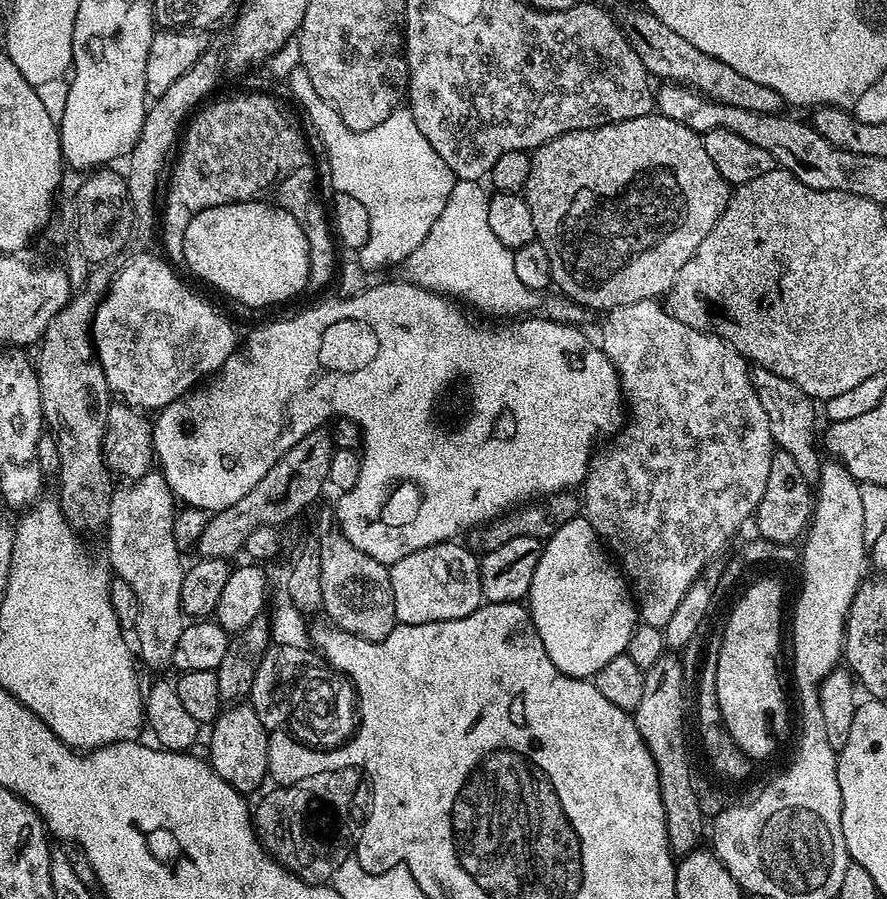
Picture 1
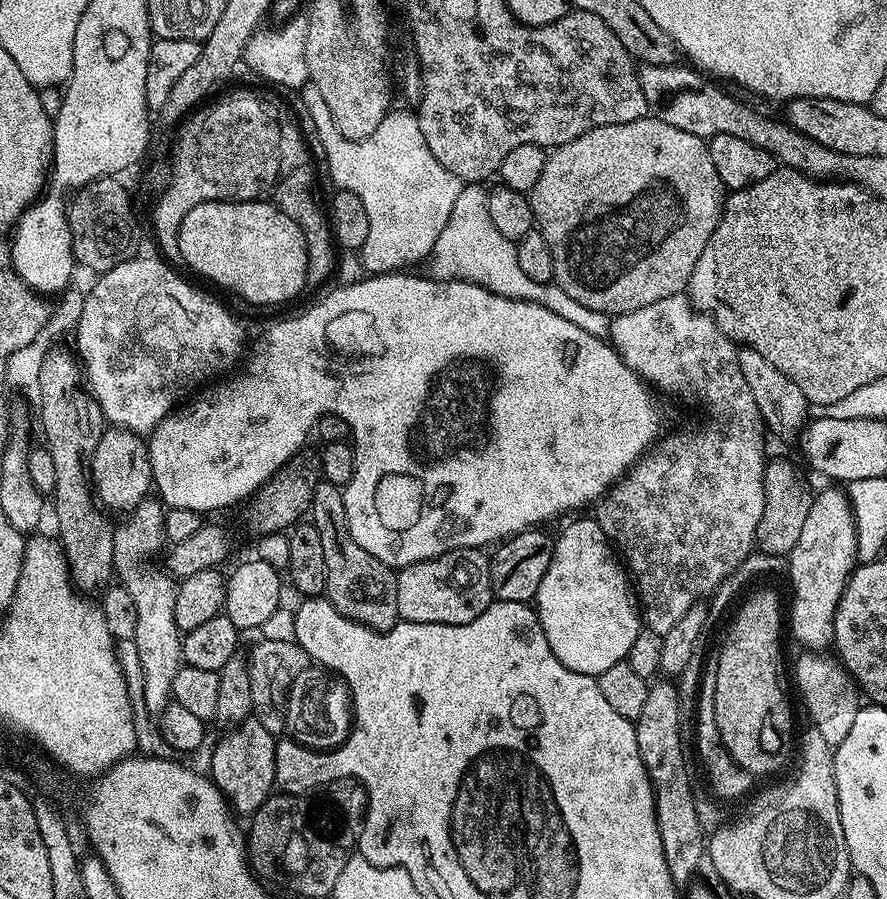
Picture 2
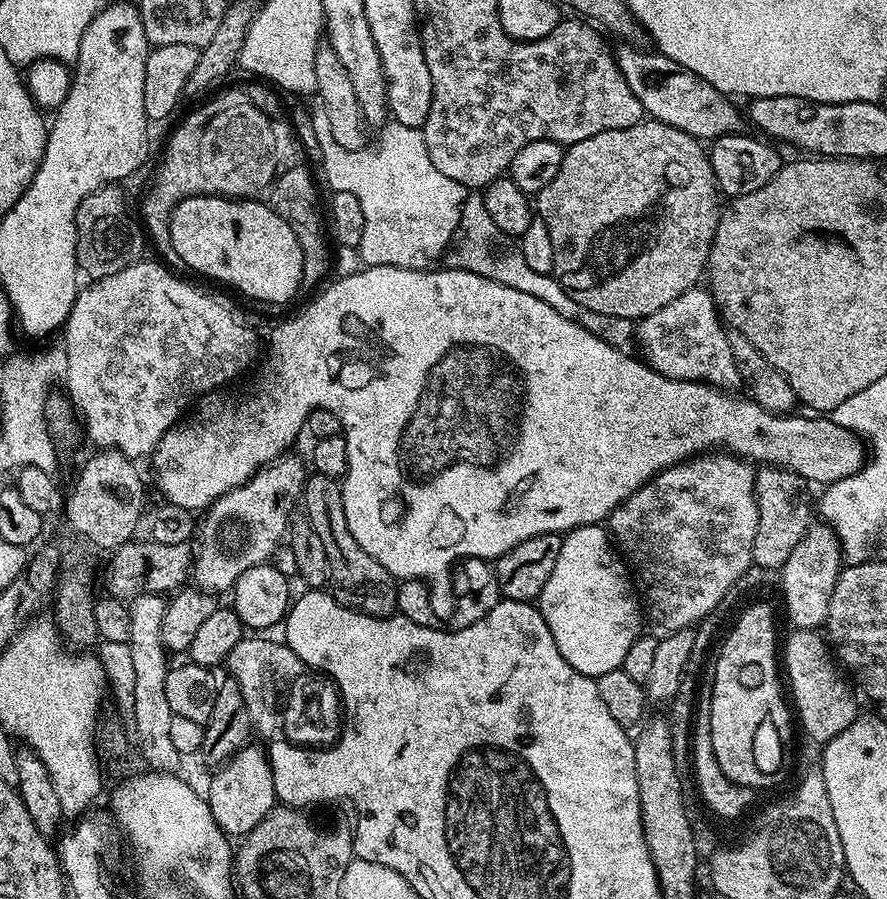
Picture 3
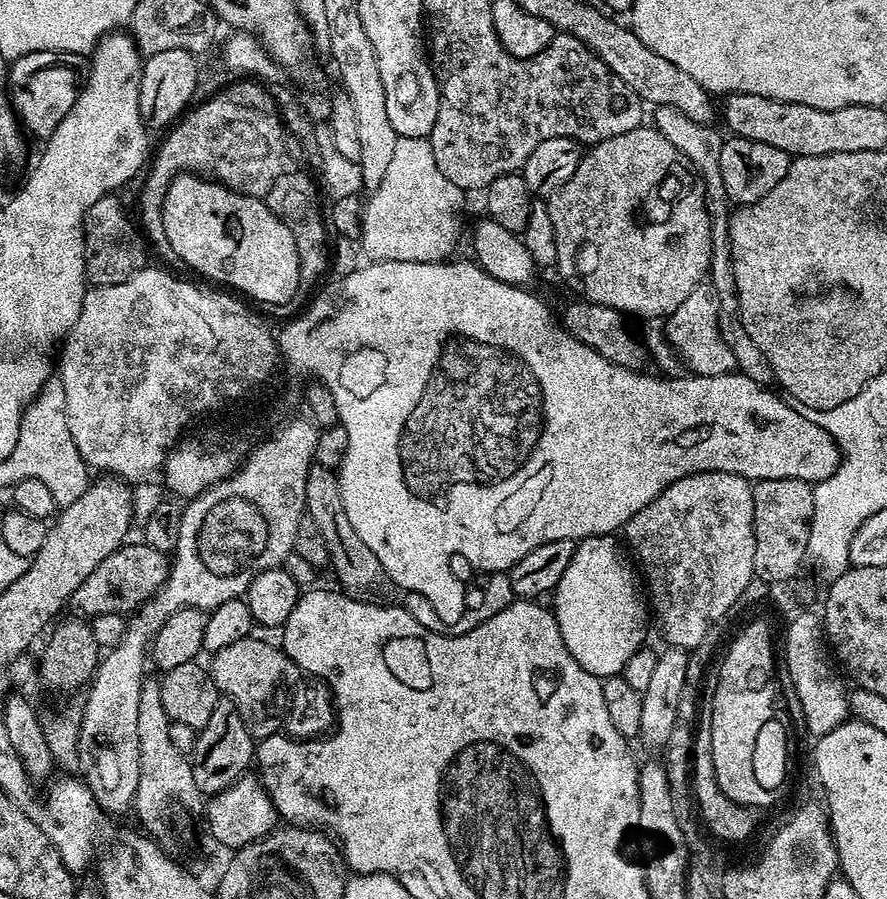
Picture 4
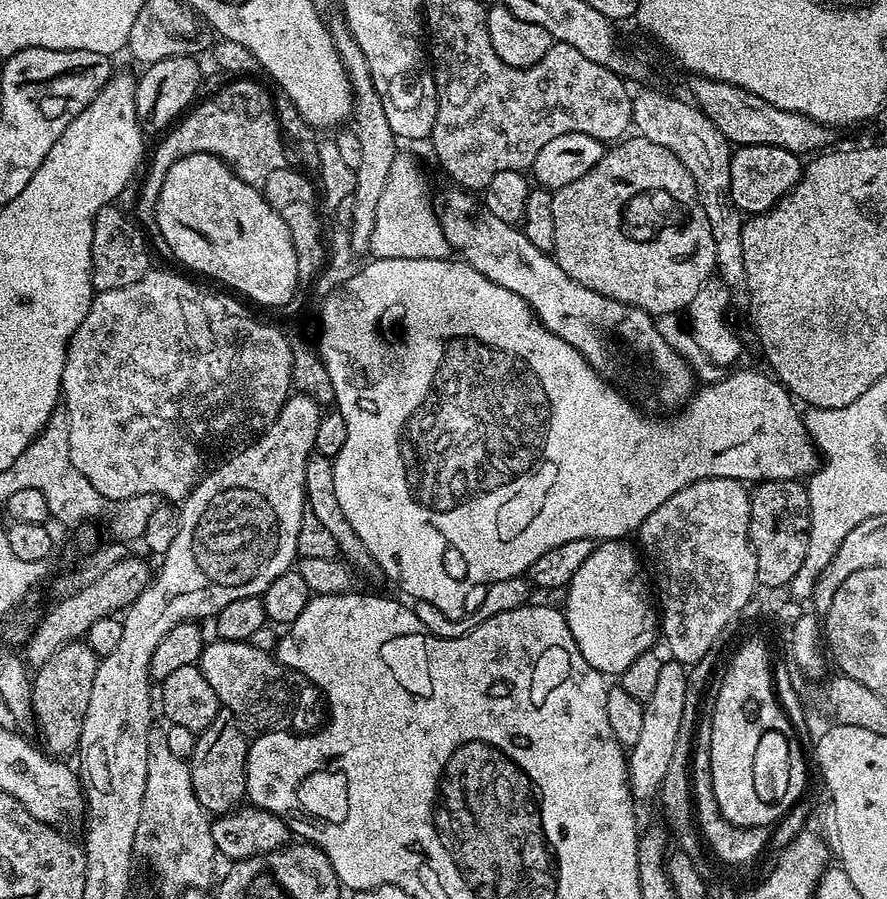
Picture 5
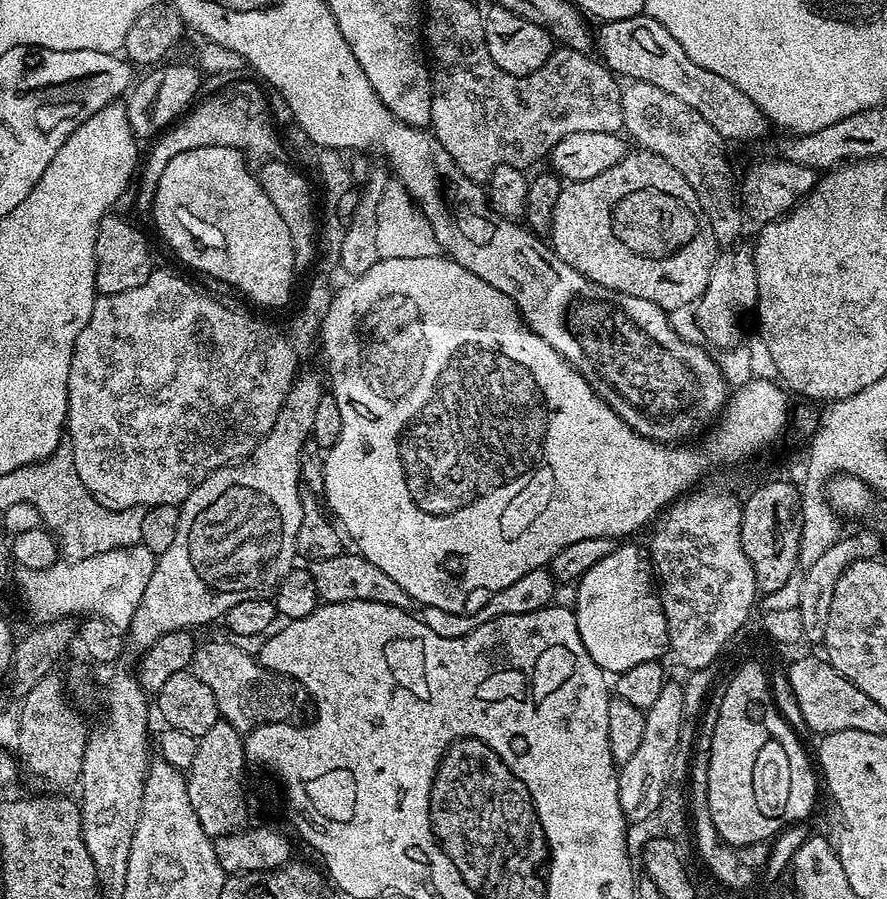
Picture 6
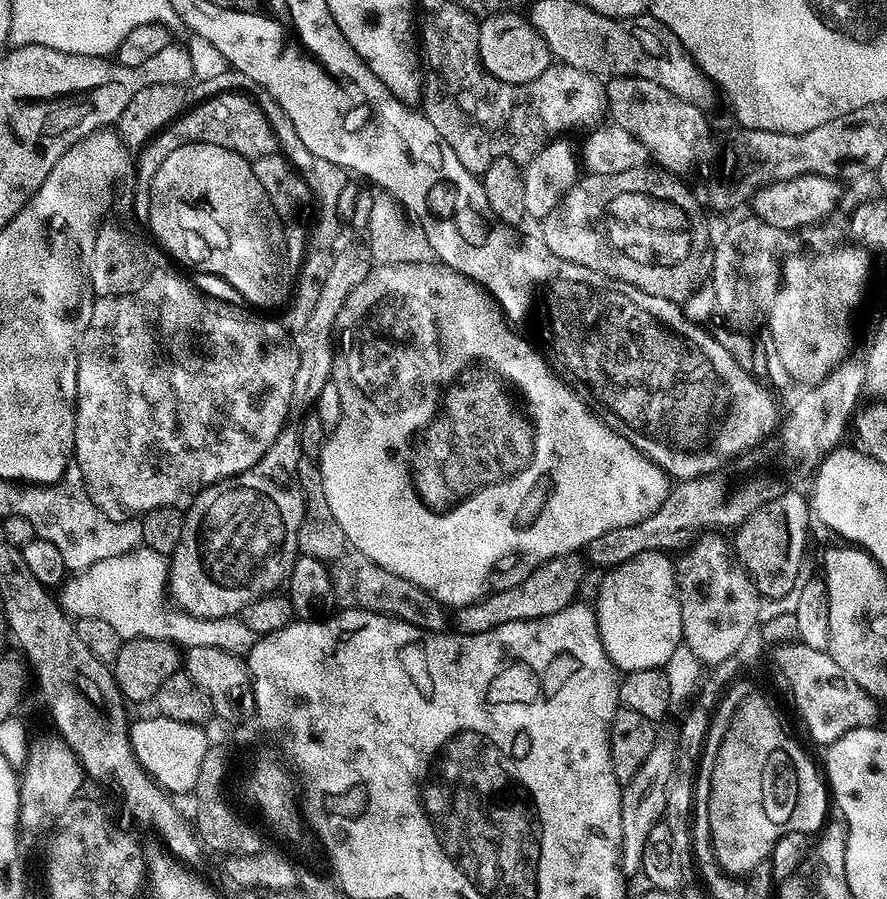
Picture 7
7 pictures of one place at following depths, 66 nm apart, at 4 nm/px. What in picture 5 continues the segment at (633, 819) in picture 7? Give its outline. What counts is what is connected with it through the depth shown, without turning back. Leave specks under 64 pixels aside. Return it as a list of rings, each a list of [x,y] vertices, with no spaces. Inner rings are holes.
[[[669,659],[659,671],[654,694],[643,701],[642,734],[627,753],[628,783],[635,801],[655,799],[664,782],[666,770],[670,770],[670,758],[674,758],[674,742],[678,742],[678,730],[682,727],[687,676],[685,665]]]

